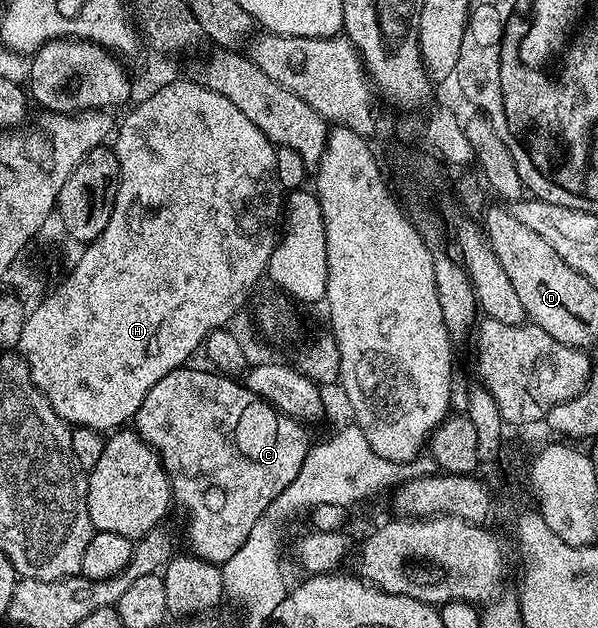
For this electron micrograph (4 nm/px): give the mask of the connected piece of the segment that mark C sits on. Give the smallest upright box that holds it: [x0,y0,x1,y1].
[133,368,313,564]

